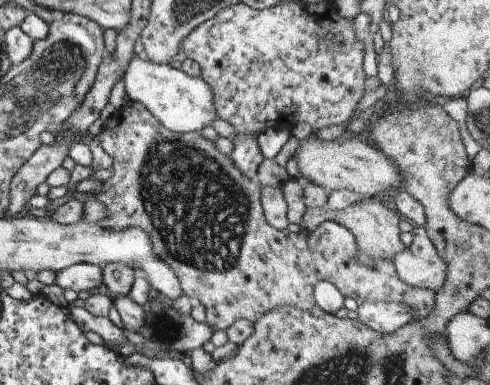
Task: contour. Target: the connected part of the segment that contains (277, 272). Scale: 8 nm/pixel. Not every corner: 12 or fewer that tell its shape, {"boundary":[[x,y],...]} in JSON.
{"boundary":[[141,102],[96,136],[101,228],[138,227],[215,331],[342,296],[435,307],[324,221],[264,216],[201,131]]}

